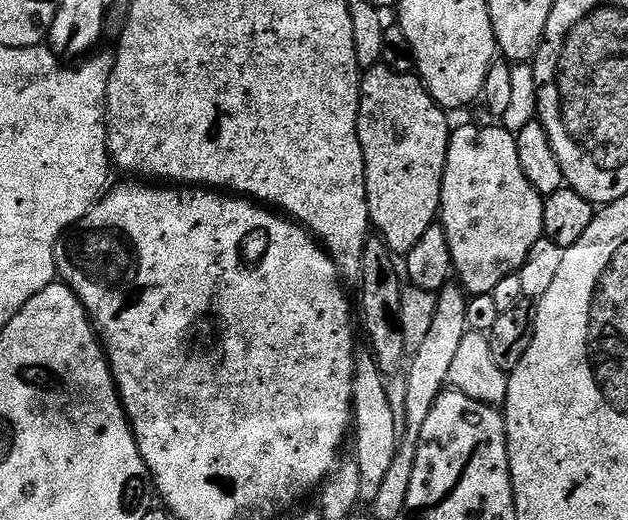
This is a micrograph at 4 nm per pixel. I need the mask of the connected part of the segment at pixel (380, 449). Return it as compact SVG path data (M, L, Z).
M358 352L353 362L355 436L351 441L351 449L353 445L352 456L359 467L361 492L366 498L372 499L378 495L380 483L395 460L399 442L399 413L388 398L386 374L377 366L377 359L372 352L364 352Z

